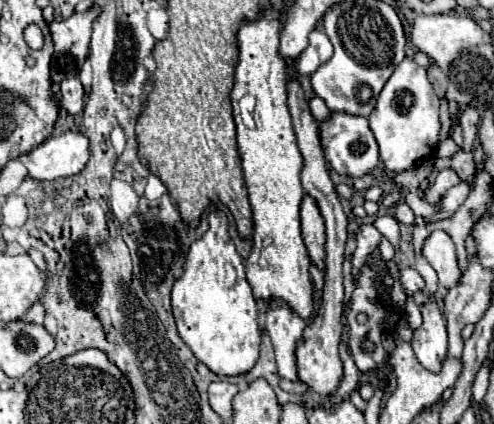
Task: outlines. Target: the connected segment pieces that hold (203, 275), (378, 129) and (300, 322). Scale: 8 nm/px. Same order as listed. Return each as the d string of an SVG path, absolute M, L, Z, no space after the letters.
M210 209L208 223L210 223L210 229L200 239L196 239L186 253L182 277L174 281L172 315L176 319L176 327L178 327L182 341L192 349L198 361L202 361L216 375L242 375L250 371L254 363L258 361L258 351L260 351L260 341L262 341L262 331L258 327L258 307L252 295L252 287L248 285L246 275L244 275L242 257L238 255L228 235L226 213L220 209Z
M404 59L386 81L378 103L370 113L370 129L380 147L380 159L386 169L402 173L432 157L440 139L440 101L426 77L426 69L412 59Z
M268 299L266 301L266 331L272 339L276 351L278 373L284 379L298 381L294 369L294 345L302 339L302 331L308 323L294 313L294 309L282 299Z

